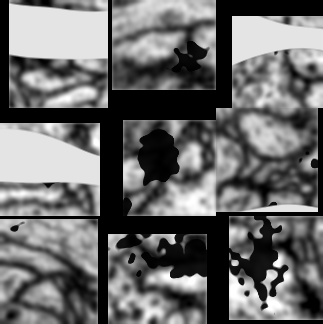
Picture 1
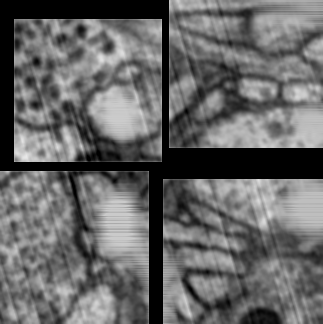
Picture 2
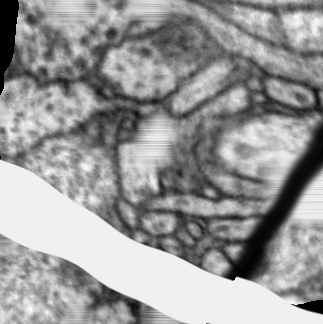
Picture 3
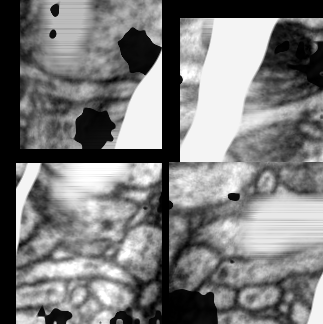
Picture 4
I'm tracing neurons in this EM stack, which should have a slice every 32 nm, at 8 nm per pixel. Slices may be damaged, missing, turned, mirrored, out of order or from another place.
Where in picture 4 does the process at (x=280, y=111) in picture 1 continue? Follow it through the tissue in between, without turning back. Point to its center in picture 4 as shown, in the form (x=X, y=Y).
(x=311, y=129)

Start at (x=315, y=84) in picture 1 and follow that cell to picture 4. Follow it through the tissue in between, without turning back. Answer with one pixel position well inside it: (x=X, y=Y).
(x=112, y=295)

